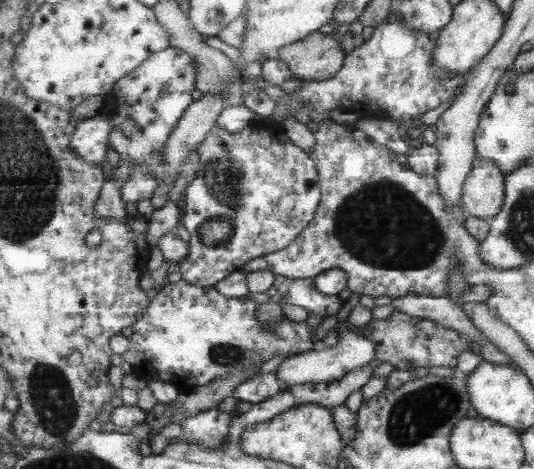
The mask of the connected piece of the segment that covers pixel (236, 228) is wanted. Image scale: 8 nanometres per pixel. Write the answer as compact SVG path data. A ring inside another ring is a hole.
M253 121L250 125L250 129L254 129L254 133L259 133L259 135L253 135L254 139L250 139L250 141L258 141L258 151L256 151L254 155L252 155L252 150L255 148L252 148L252 145L250 145L248 141L241 141L240 137L242 137L242 135L240 135L239 132L231 133L220 127L214 128L207 139L204 140L197 149L198 153L201 155L201 168L198 170L198 177L186 190L184 205L182 206L184 209L182 224L190 233L190 253L179 267L182 277L191 284L199 285L200 287L216 285L219 281L224 280L225 277L230 276L231 273L242 271L243 267L249 261L290 248L290 245L295 244L296 238L313 223L319 211L319 205L323 199L323 190L319 183L319 169L317 168L315 158L311 156L310 152L306 153L306 151L290 141L280 121L276 121L275 123L272 121ZM239 149L244 151L244 153L242 153L242 151L238 153L238 155L242 155L242 157L234 157L234 150Z

